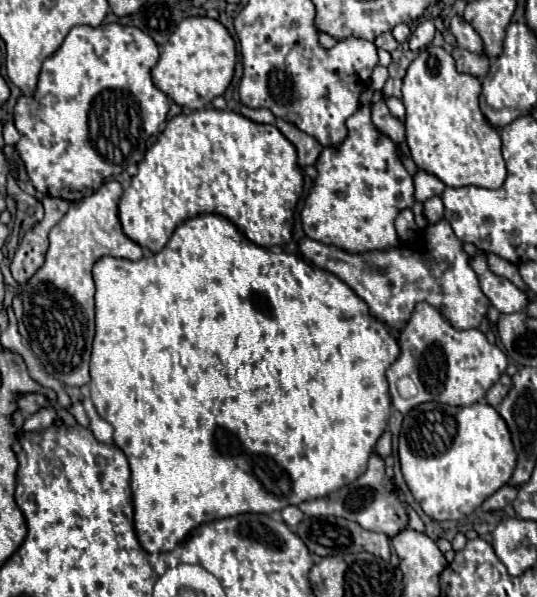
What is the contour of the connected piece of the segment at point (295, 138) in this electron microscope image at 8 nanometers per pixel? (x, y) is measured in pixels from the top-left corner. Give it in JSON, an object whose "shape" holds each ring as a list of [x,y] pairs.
{"shape":[[[278,119],[276,127],[296,147],[300,167],[308,167],[308,165],[316,163],[316,159],[322,151],[322,145],[314,137],[304,135],[304,131],[296,131],[296,127],[292,127],[292,123],[284,123],[284,119]]]}

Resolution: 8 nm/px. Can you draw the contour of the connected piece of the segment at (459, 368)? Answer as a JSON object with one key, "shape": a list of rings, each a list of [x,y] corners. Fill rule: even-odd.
{"shape":[[[428,303],[416,305],[410,321],[400,331],[398,343],[402,353],[386,371],[386,379],[390,385],[392,405],[400,413],[408,413],[412,407],[426,401],[438,401],[458,407],[472,405],[486,395],[492,383],[496,383],[496,379],[500,379],[500,375],[508,367],[508,359],[502,349],[490,343],[480,329],[456,329],[444,319],[444,315],[436,307]],[[400,377],[410,377],[416,383],[416,397],[400,397],[396,389],[396,381]]]}

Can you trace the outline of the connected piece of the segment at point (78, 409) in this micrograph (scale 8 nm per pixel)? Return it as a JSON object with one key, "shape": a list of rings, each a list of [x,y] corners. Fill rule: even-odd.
{"shape":[[[75,402],[71,405],[69,412],[75,417],[77,423],[82,427],[88,427],[90,419],[88,418],[81,402]]]}

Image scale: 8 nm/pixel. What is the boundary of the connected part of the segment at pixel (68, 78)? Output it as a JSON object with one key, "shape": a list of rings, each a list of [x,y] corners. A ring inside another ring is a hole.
{"shape":[[[110,23],[110,25],[100,25],[100,27],[72,27],[70,33],[66,35],[64,43],[56,49],[56,53],[52,53],[44,65],[42,65],[42,73],[40,73],[40,81],[38,81],[38,89],[34,99],[30,101],[28,97],[20,97],[14,109],[14,125],[20,133],[20,141],[16,143],[16,149],[20,153],[20,159],[28,171],[28,177],[32,181],[32,185],[52,197],[62,197],[68,201],[68,193],[78,193],[80,197],[84,195],[92,195],[100,185],[104,177],[112,177],[122,173],[128,165],[138,163],[144,157],[144,151],[148,151],[148,147],[158,139],[160,131],[164,131],[166,127],[166,115],[168,115],[168,97],[152,83],[152,67],[158,63],[158,45],[154,43],[154,39],[150,35],[144,35],[138,27],[130,27],[130,25],[118,25],[118,23]]]}

